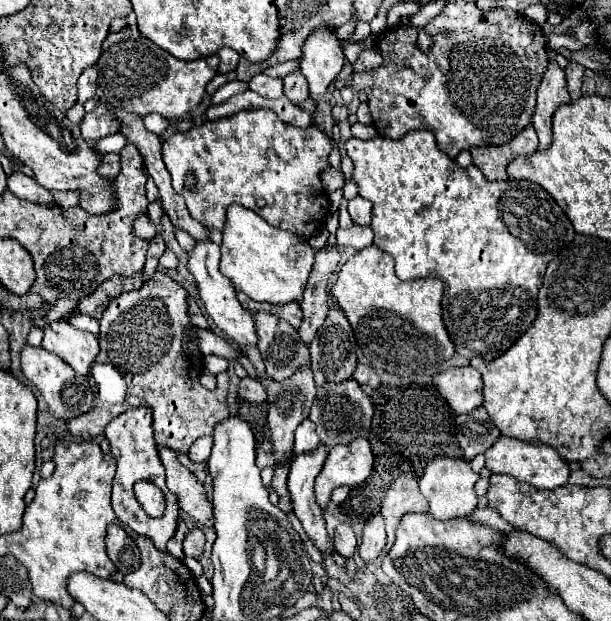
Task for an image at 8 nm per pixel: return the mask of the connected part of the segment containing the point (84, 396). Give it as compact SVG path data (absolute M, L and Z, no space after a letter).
M24 346L22 348L22 372L24 376L40 390L42 398L48 404L48 410L58 420L70 420L84 412L90 412L94 404L94 394L90 390L86 376L76 376L76 372L58 356L52 352L40 348L40 346Z

